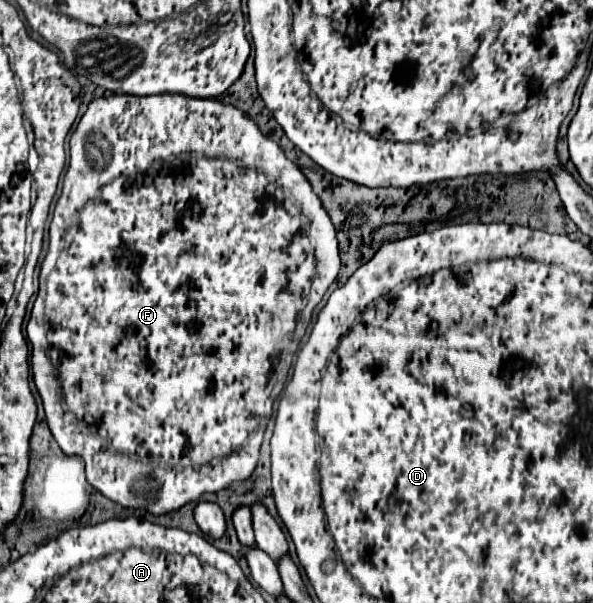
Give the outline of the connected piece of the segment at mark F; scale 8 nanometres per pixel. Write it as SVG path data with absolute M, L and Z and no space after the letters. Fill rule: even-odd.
M107 95L101 99L95 99L89 103L89 109L85 111L85 115L81 117L75 133L71 135L69 141L69 167L63 179L63 191L61 197L55 205L53 211L53 221L49 227L49 247L59 247L59 255L57 261L53 265L53 269L49 271L49 275L45 277L45 295L39 295L39 301L35 303L37 307L31 311L31 319L27 323L27 339L31 341L31 371L33 371L33 381L35 387L43 399L43 407L45 407L45 417L49 423L49 429L55 437L55 441L59 443L59 447L63 449L65 455L79 455L85 461L85 473L87 473L87 481L89 485L93 485L97 491L101 491L105 497L109 497L111 501L123 505L123 507L135 507L135 509L147 509L153 515L163 515L169 511L179 509L181 505L195 501L201 493L205 491L219 491L223 487L229 487L233 481L241 481L247 479L260 457L260 447L265 432L265 423L271 417L271 405L273 399L281 393L285 379L287 379L287 371L291 367L291 359L293 353L311 321L311 313L315 309L315 305L321 301L323 293L327 291L327 287L335 281L341 261L339 261L339 249L337 249L337 237L335 237L335 227L331 223L329 217L325 217L325 209L321 207L319 197L313 193L309 181L305 179L305 175L301 173L301 169L291 163L285 153L281 151L281 147L267 139L257 125L243 115L243 111L235 109L235 107L227 107L221 105L213 99L191 99L191 97L183 97L183 95L151 95L151 97L135 97L135 95ZM59 383L61 387L61 395L63 395L63 409L53 409L53 389Z

